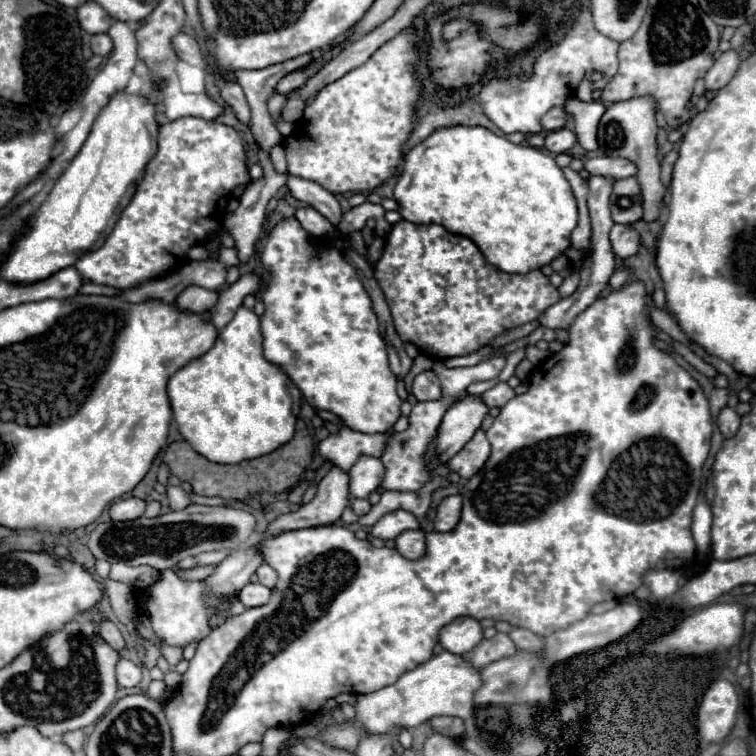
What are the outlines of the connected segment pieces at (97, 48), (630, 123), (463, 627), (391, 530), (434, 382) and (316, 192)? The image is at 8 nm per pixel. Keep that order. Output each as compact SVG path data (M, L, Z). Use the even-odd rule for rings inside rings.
M95 34L91 38L91 50L97 56L109 56L113 50L113 40L107 34Z
M641 96L641 98L631 98L625 102L615 102L611 104L601 122L599 122L599 132L597 132L597 142L599 150L605 156L621 156L629 158L631 162L637 164L637 180L641 184L641 196L643 196L643 220L653 222L659 218L659 212L663 208L663 198L665 198L665 186L659 180L659 160L657 160L657 122L655 122L655 108L657 102L651 96Z
M459 616L441 630L439 642L453 654L467 654L483 640L483 628L479 620L471 616Z
M395 510L391 514L385 514L377 524L371 528L371 536L381 540L395 540L405 530L417 530L419 522L417 518L407 510Z
M435 372L417 374L413 380L413 394L417 400L437 400L441 396L441 386Z
M287 174L287 188L297 200L301 200L303 204L313 206L331 224L339 224L339 220L341 220L341 206L337 202L337 198L331 192L327 192L323 186L311 182L311 180L303 180L299 176Z

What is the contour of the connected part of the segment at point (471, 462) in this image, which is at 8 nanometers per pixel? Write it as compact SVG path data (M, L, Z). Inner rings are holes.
M477 430L475 436L463 446L463 450L449 460L449 468L453 472L459 472L461 478L471 478L475 472L481 470L489 454L491 454L491 446L487 442L487 436L483 430Z

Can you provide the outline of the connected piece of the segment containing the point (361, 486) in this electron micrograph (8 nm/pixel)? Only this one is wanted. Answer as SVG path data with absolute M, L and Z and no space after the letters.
M359 456L359 460L349 470L351 498L367 498L373 490L379 488L381 480L383 480L383 474L385 474L385 468L383 468L379 458Z

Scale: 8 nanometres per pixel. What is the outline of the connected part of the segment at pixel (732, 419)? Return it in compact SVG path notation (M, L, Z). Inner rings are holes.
M721 408L719 410L719 416L717 416L717 424L719 424L719 430L723 434L723 438L731 438L735 436L735 432L739 430L739 414L733 410L733 408Z

